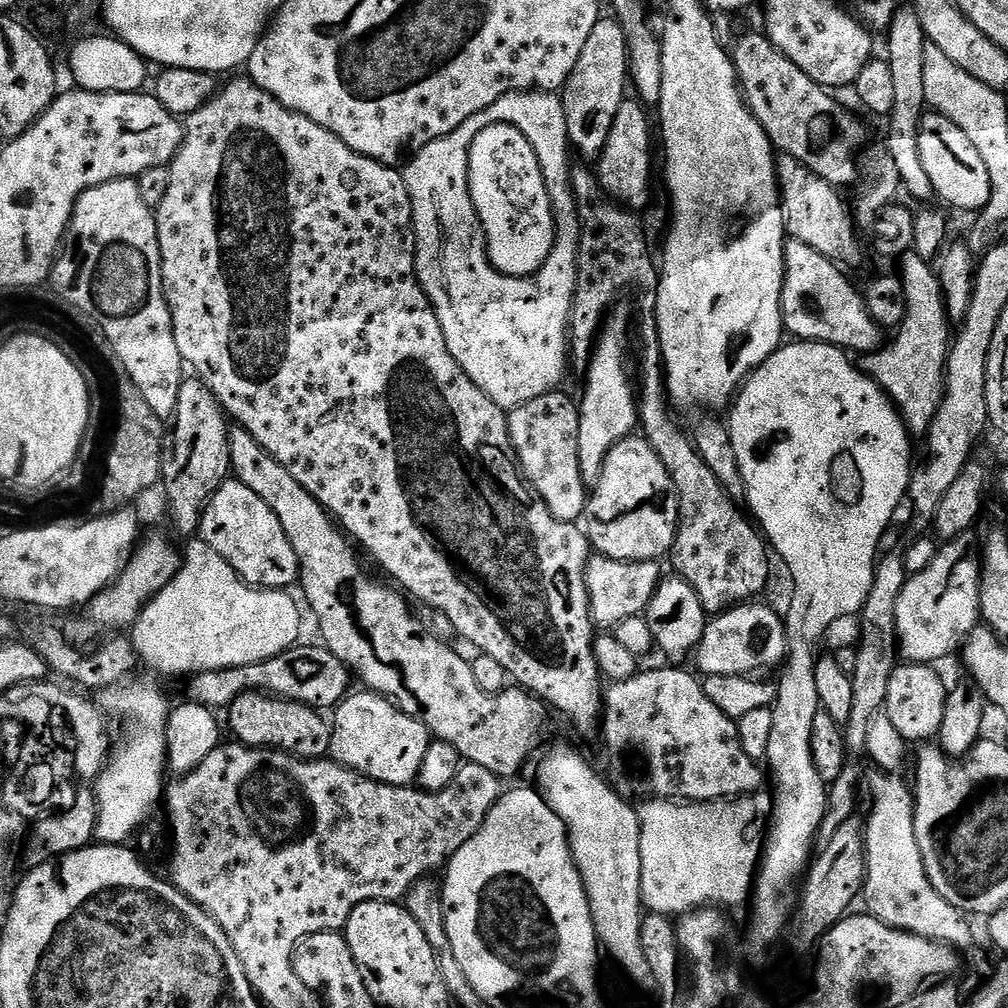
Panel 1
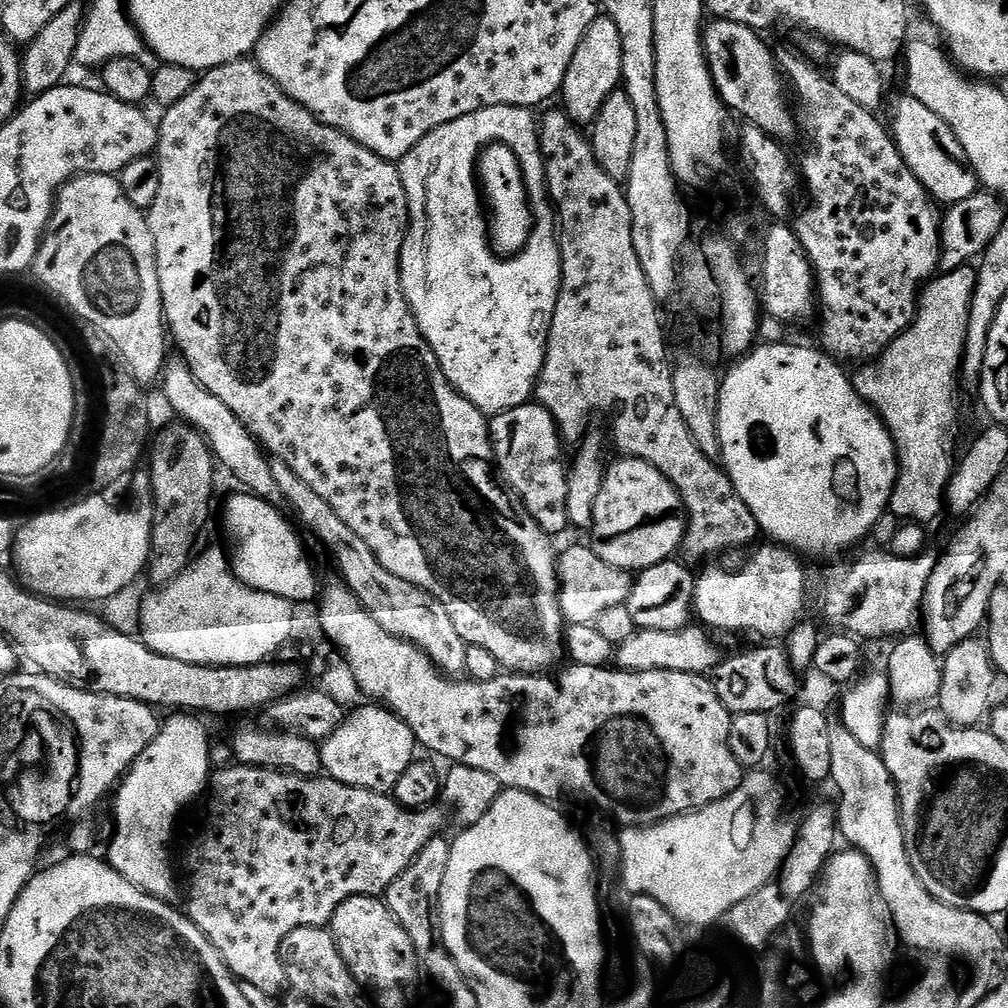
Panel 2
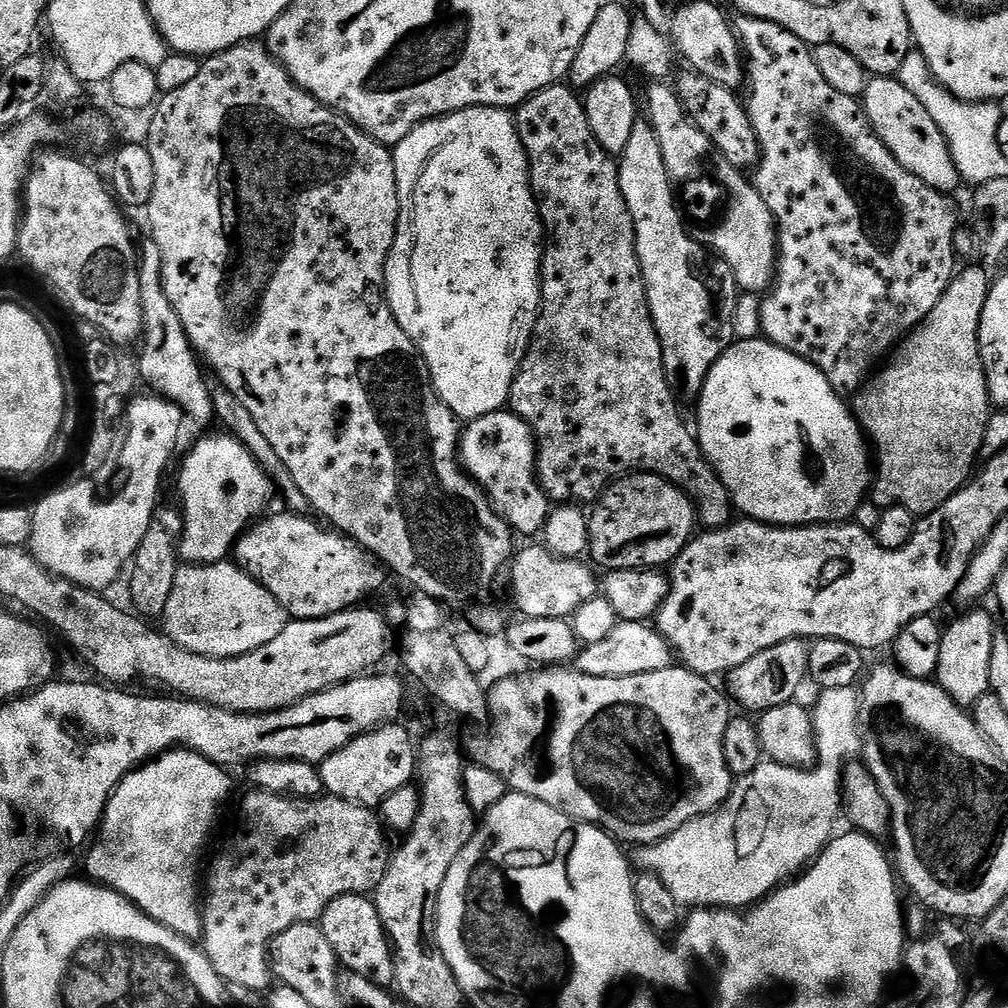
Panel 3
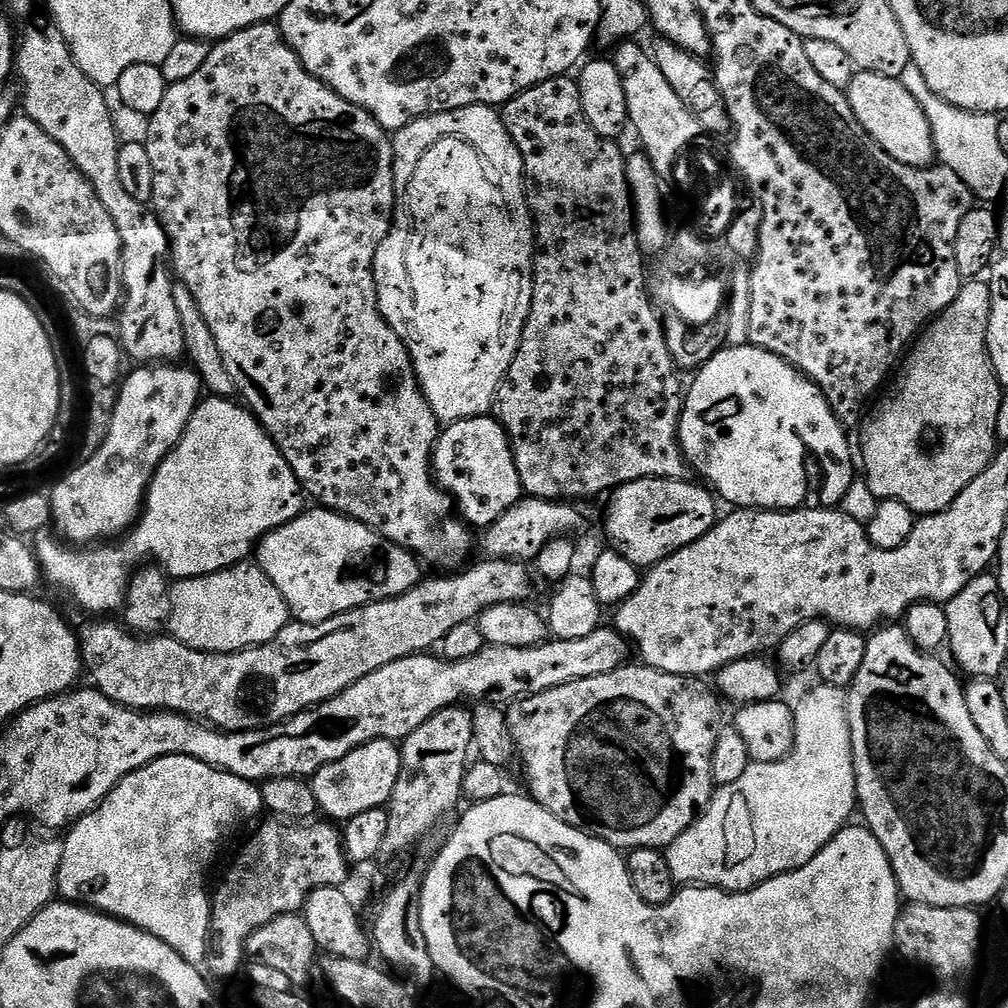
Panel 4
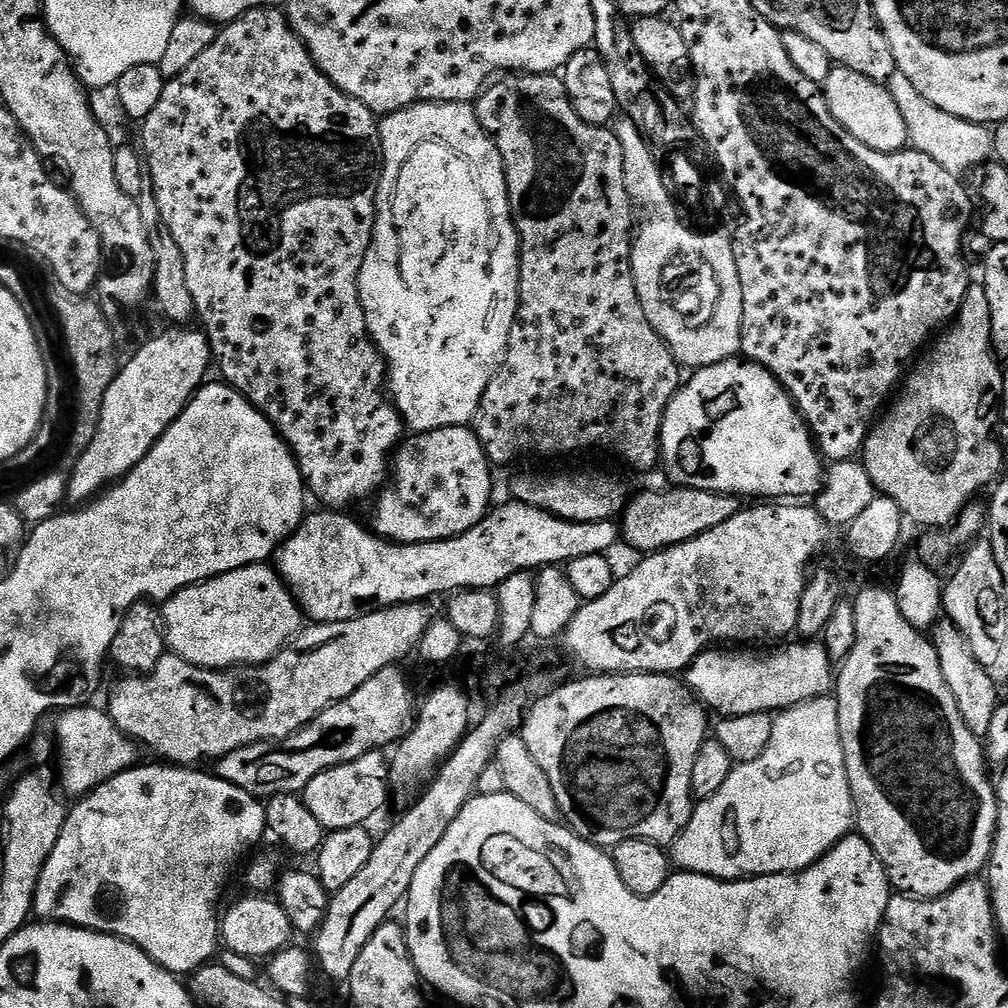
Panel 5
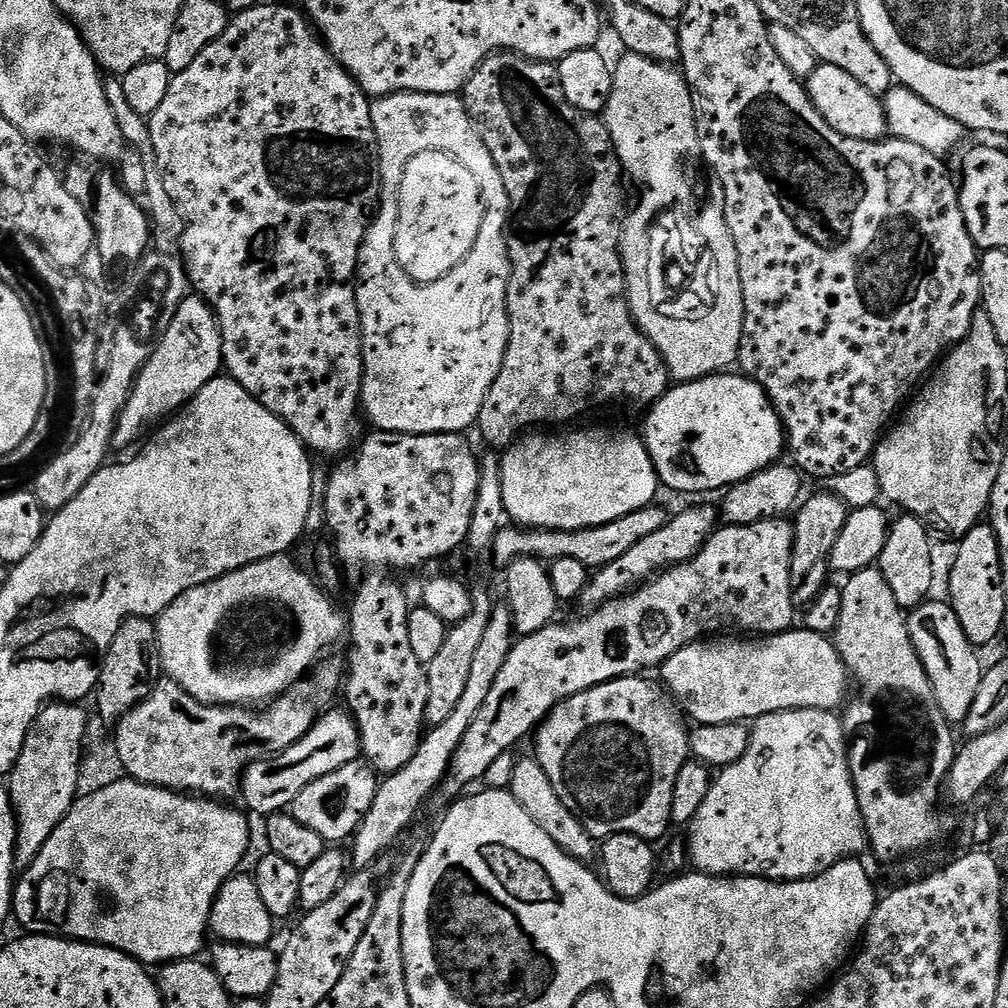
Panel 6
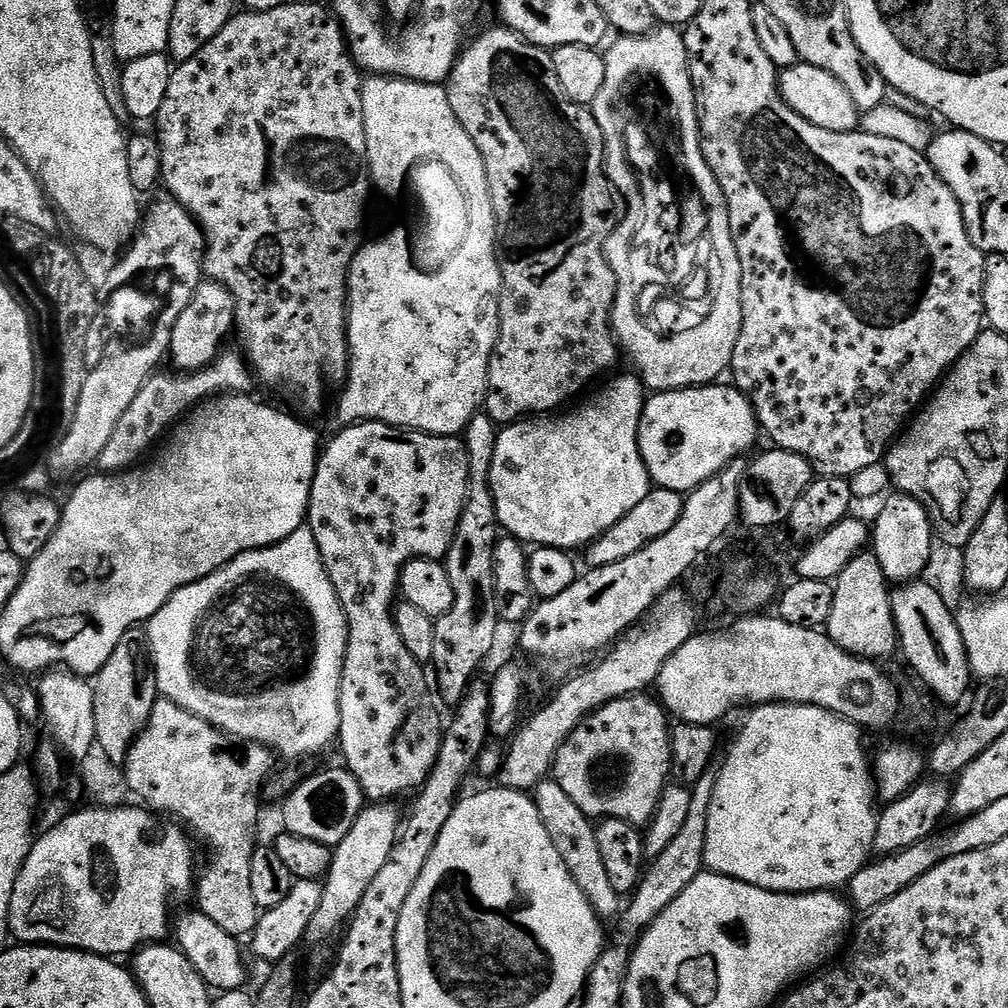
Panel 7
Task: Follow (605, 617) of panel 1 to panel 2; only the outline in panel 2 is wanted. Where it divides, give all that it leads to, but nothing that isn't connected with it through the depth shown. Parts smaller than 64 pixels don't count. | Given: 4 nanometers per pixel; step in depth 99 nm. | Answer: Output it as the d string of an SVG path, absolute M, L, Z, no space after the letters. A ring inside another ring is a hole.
M576 544L561 551L558 556L558 579L560 582L560 613L569 625L591 624L606 610L619 604L627 605L628 595L634 583L633 577L621 568L602 562L592 553L591 547Z

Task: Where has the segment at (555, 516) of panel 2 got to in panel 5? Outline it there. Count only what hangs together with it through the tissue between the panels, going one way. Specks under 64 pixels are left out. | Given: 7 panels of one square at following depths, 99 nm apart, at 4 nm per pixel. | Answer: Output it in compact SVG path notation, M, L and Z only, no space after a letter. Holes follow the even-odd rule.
M468 426L439 428L411 438L399 445L394 475L375 497L371 531L394 544L438 542L466 534L488 515L493 503L494 468L482 442Z

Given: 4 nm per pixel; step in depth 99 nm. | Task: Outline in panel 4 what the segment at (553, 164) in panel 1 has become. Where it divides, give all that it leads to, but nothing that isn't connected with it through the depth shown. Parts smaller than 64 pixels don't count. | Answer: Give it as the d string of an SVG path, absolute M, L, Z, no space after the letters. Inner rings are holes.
M479 104L416 117L395 133L392 140L392 148L398 148L400 160L404 146L398 174L402 174L402 164L410 164L408 144L420 144L427 156L442 138L456 138L457 143L464 143L464 162L458 162L460 166L450 186L442 188L442 198L434 196L434 206L424 204L420 208L407 196L399 199L402 211L382 246L378 246L372 269L382 318L402 338L430 410L434 410L437 420L451 422L487 416L493 411L496 392L514 362L514 354L518 354L522 330L530 314L536 234L524 193L522 154L506 130L503 115L493 105ZM424 240L440 240L444 244L444 276L432 272L428 256L420 256Z

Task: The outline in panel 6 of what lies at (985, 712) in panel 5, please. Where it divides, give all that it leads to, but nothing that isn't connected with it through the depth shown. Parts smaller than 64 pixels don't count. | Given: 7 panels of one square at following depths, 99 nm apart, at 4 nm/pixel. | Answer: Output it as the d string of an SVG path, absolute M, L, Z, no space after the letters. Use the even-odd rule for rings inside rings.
M929 598L907 613L908 633L914 650L930 678L934 698L942 714L949 724L960 726L974 705L985 669L980 666L980 656L976 653L979 652L977 645L971 644L966 638L962 622L958 622L958 614L954 614L951 603L936 599Z

